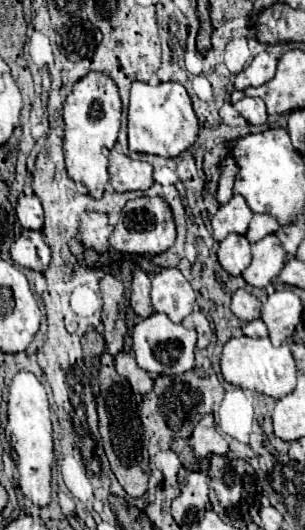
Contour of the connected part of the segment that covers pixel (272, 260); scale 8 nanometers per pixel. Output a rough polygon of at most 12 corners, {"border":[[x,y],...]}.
{"border":[[275,234],[253,248],[243,272],[247,284],[265,288],[285,266],[287,252]]}

